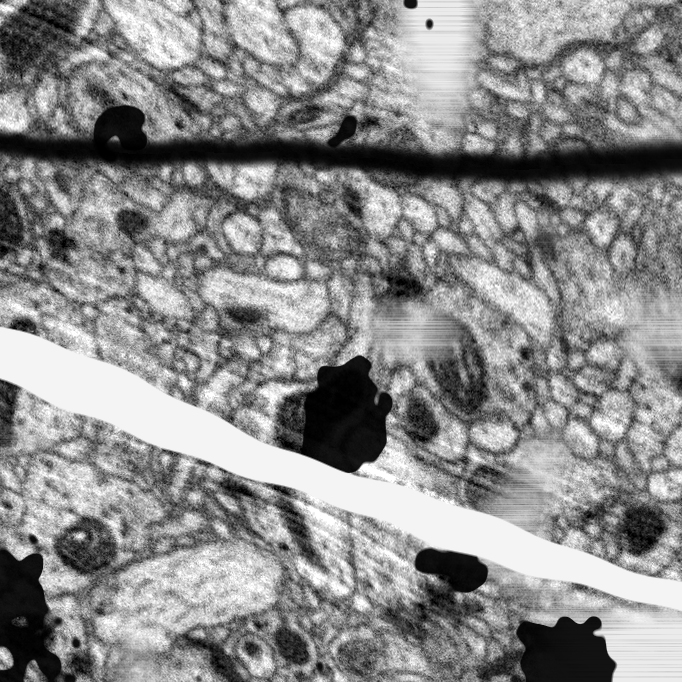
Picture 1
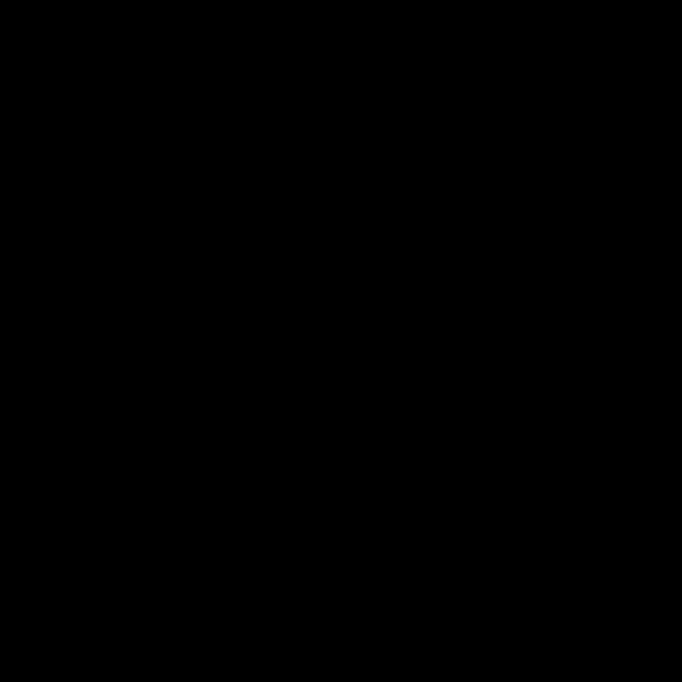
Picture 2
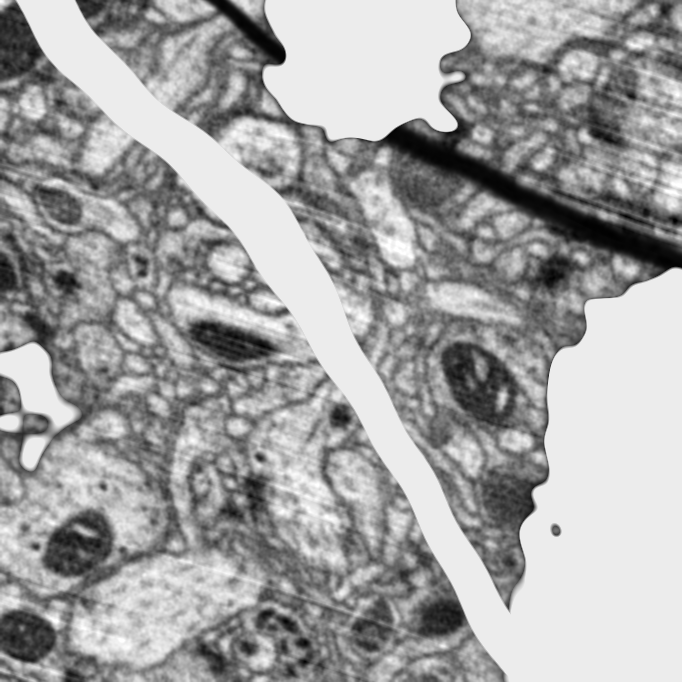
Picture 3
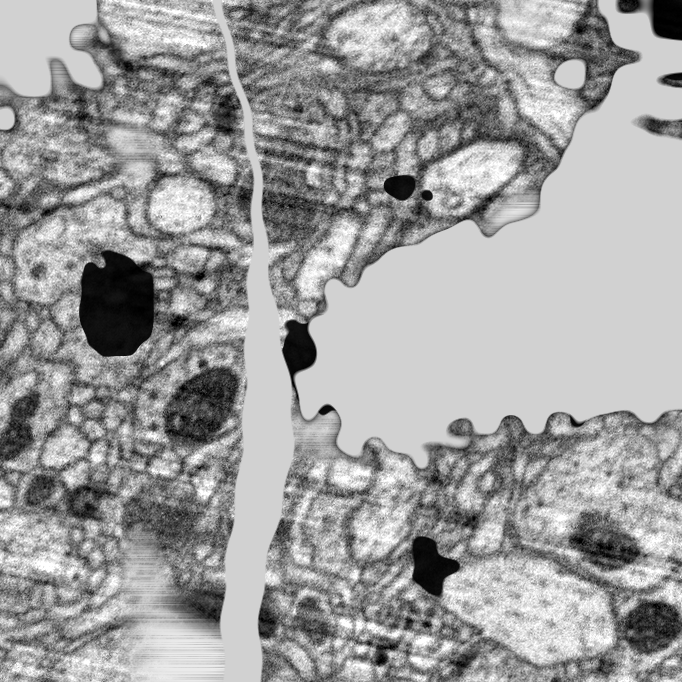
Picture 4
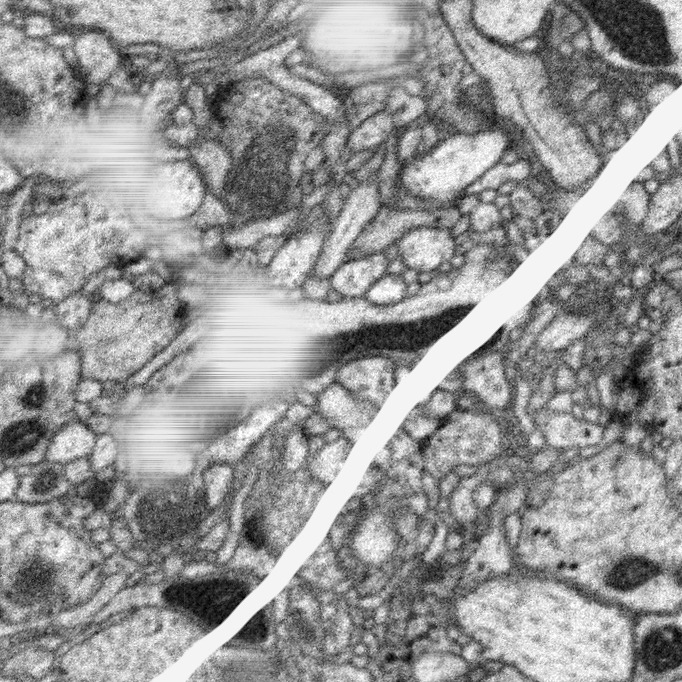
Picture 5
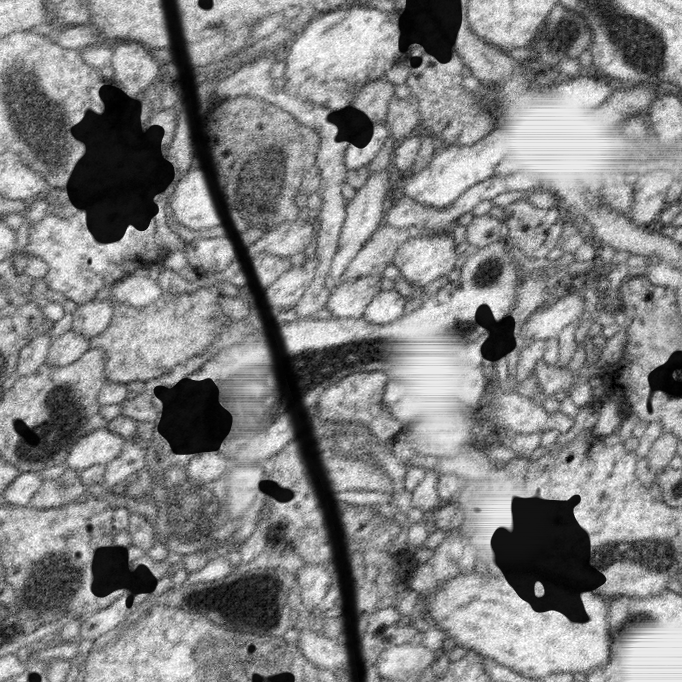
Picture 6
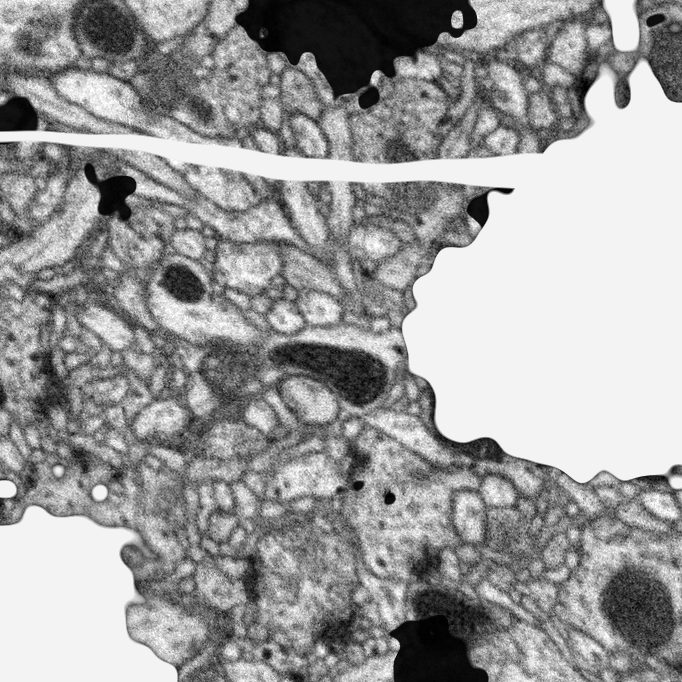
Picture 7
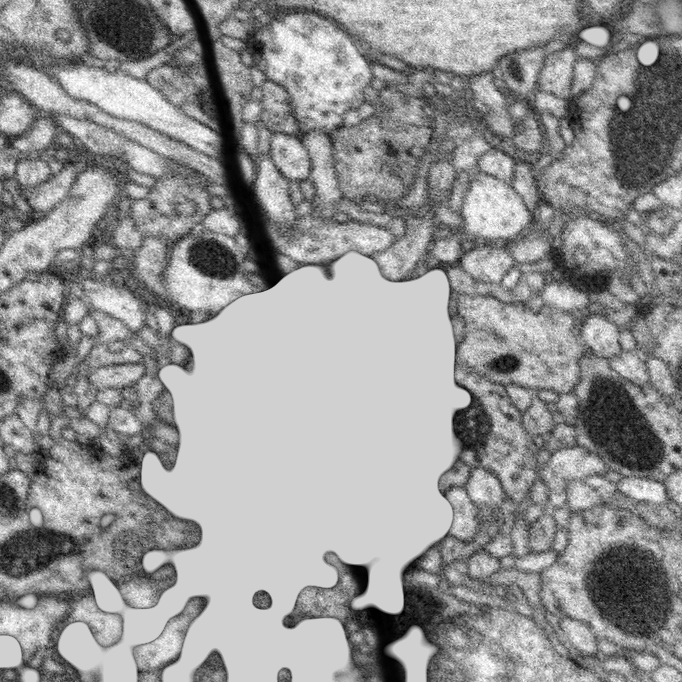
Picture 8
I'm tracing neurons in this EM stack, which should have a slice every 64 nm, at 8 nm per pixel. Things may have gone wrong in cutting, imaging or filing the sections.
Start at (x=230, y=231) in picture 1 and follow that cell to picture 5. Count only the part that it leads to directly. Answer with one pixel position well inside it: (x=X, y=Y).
(x=424, y=250)

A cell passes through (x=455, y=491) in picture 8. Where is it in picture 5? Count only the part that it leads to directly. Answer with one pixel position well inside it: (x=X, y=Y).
(x=217, y=481)

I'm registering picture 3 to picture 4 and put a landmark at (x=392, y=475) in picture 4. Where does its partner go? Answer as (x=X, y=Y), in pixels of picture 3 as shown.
(x=302, y=476)

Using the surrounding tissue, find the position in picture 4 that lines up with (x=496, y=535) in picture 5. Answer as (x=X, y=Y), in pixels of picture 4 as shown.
(x=491, y=520)

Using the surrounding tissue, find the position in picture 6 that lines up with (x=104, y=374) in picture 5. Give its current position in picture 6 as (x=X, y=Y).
(x=129, y=375)

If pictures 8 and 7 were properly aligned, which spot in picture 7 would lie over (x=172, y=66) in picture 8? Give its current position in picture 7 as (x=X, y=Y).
(x=154, y=69)

